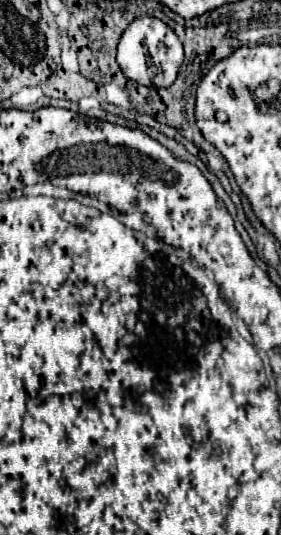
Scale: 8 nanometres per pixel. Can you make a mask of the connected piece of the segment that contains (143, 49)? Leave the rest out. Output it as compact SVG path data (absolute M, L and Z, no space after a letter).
M140 16L134 22L130 22L118 44L118 64L122 72L130 80L144 86L156 86L156 88L170 86L176 80L182 60L184 60L182 42L174 34L174 30L168 28L162 20L152 16Z

